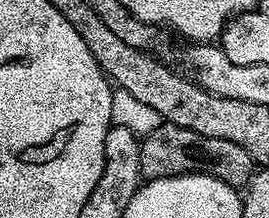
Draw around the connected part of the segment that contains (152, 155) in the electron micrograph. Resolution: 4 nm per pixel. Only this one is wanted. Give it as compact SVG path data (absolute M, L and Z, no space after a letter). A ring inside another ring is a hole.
M164 124L152 134L142 139L139 147L141 168L148 179L168 178L174 174L202 172L220 178L230 186L246 187L253 173L253 163L249 152L241 148L241 144L233 144L233 140L217 140L206 138L189 128Z

